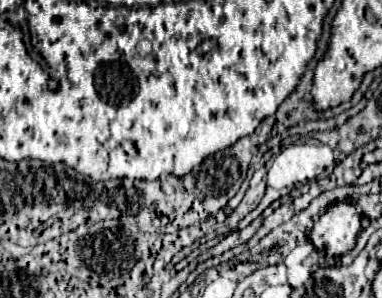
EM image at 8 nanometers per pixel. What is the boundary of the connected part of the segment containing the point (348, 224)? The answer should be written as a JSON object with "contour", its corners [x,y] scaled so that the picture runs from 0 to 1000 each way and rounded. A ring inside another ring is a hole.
{"contour":[[[882,678],[819,752],[809,799],[830,839],[846,839],[861,866],[887,866],[914,846],[945,772],[945,725],[929,685]]]}

